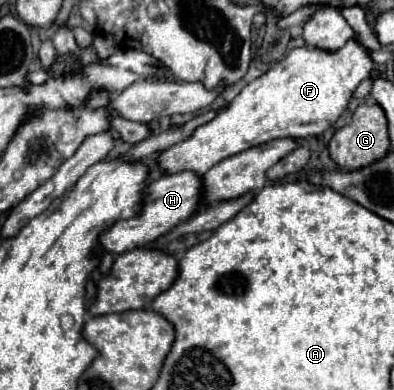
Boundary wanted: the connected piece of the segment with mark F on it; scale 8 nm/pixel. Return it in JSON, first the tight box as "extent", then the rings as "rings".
{"extent":[160,38,374,176],"rings":[[[358,38],[348,40],[342,48],[334,50],[334,52],[320,50],[320,48],[306,48],[306,46],[294,48],[288,52],[288,56],[284,60],[276,62],[266,74],[262,74],[260,78],[250,82],[224,110],[218,112],[218,116],[212,122],[196,128],[190,140],[162,152],[160,154],[160,168],[168,174],[192,170],[202,176],[220,160],[230,158],[238,152],[244,152],[252,146],[260,146],[260,144],[266,144],[276,138],[306,140],[310,136],[318,136],[342,116],[342,112],[348,108],[348,104],[352,100],[354,90],[358,88],[358,84],[362,80],[370,78],[372,70],[374,70],[374,62],[372,62],[370,50]]]}

